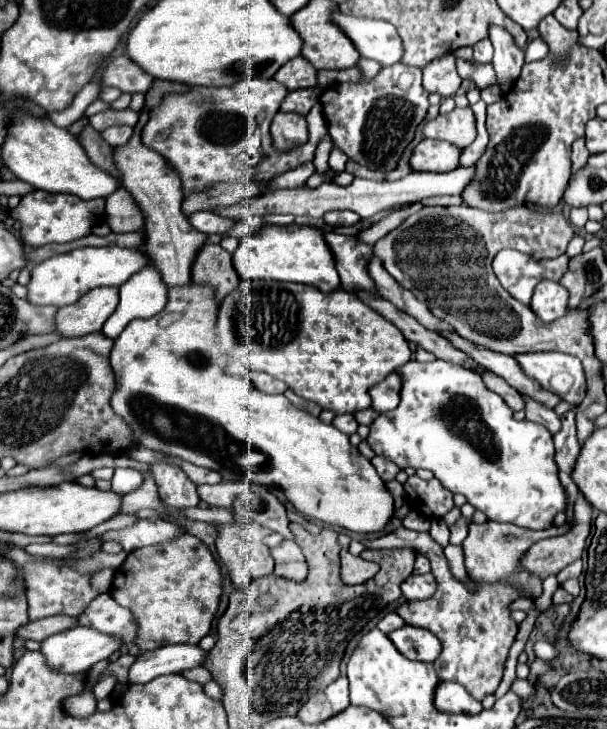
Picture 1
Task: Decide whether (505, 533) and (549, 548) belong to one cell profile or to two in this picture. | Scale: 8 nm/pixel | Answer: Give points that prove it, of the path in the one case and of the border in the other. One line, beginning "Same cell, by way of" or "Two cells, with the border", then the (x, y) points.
Two cells, with the border (542, 582), (541, 579), (532, 577), (519, 566), (524, 553), (534, 543), (547, 538), (565, 535), (569, 532), (570, 528)

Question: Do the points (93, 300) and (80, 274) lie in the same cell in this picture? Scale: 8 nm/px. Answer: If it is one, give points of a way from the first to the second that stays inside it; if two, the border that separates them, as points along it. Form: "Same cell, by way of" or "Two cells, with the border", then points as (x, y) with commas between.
Two cells, with the border (57, 308), (77, 303), (88, 291), (98, 287), (119, 288)

